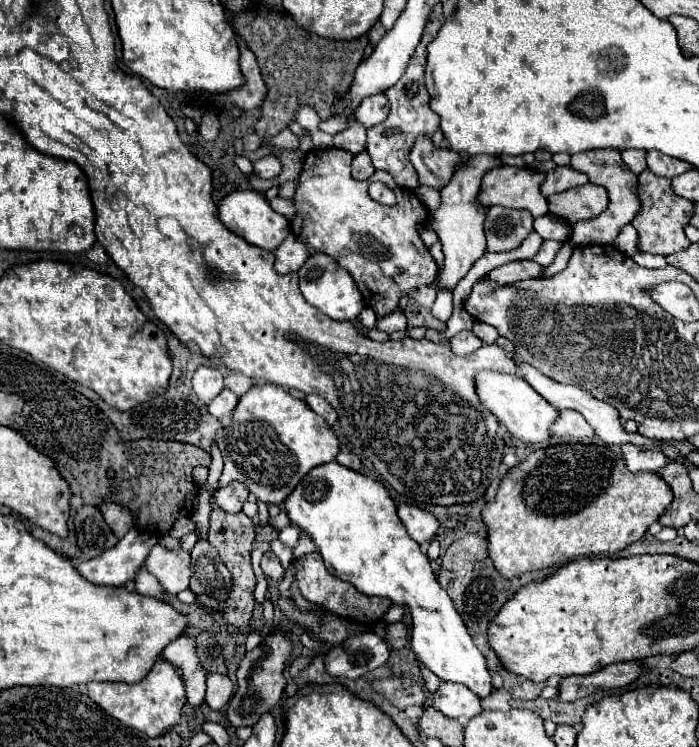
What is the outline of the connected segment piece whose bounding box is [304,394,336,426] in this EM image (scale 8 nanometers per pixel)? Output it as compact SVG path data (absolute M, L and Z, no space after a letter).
M312 394L312 396L306 396L304 402L306 402L318 416L322 416L330 426L334 426L334 422L336 422L336 412L332 410L332 406L328 406L328 402L326 402L324 398Z

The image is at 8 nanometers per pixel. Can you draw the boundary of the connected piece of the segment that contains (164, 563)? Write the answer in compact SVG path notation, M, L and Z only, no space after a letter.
M156 544L148 554L146 570L160 580L166 592L178 594L188 588L190 554L184 550L168 550Z

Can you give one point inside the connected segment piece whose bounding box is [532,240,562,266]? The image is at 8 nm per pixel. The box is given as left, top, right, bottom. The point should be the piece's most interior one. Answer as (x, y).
(544, 256)

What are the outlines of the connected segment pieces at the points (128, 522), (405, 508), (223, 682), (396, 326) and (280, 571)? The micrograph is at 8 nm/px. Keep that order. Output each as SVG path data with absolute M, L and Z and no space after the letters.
M104 502L100 504L100 510L104 514L104 520L106 524L112 528L112 532L116 534L116 538L122 538L132 526L134 526L134 516L128 508L124 506L118 506L118 504L112 504L112 502Z
M398 504L398 516L402 520L402 524L406 526L408 534L418 542L418 544L426 544L430 542L436 532L438 532L438 520L434 518L434 514L420 510L416 506L410 504Z
M208 674L208 688L206 688L206 704L212 710L220 710L222 706L228 704L230 696L232 696L232 682L228 676L222 674Z
M396 310L396 312L388 314L388 318L380 318L376 322L376 328L384 330L386 334L392 334L396 330L404 330L406 328L406 316L404 316L402 310Z
M272 552L264 554L260 566L262 566L262 572L266 574L266 578L272 578L272 580L282 580L284 578L284 568L282 568L280 560Z

